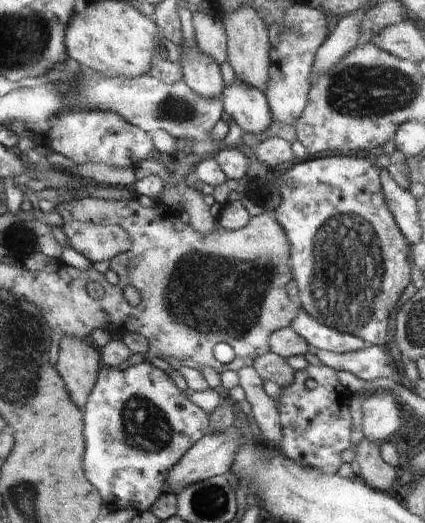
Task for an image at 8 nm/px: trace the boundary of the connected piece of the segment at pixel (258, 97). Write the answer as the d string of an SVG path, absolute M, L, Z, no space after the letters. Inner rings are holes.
M240 78L223 87L221 95L224 111L243 128L243 132L260 134L273 123L266 96Z

